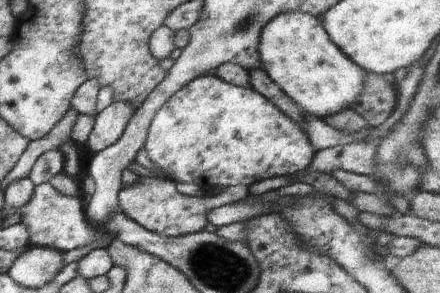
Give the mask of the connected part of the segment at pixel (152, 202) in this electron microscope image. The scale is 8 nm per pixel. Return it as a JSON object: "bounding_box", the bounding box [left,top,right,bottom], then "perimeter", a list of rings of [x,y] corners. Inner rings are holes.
{"bounding_box":[119,179,250,237],"perimeter":[[[157,179],[157,182],[150,183],[145,180],[145,182],[134,184],[131,187],[122,187],[119,194],[120,210],[150,232],[178,237],[204,230],[208,224],[208,214],[214,208],[237,202],[250,195],[248,186],[234,184],[228,188],[221,188],[219,194],[212,197],[193,197],[180,193],[176,183],[176,181],[170,183]]]}

